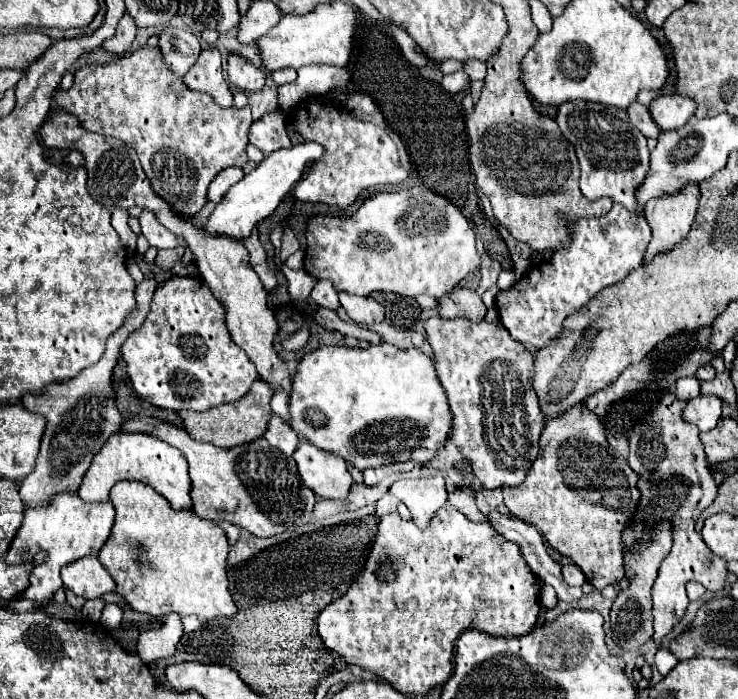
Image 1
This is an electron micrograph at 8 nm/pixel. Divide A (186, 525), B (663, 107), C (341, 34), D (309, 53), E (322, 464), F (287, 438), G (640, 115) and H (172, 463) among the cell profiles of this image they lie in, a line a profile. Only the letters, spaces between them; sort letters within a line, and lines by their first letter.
A
B
C D
E
F
G
H

